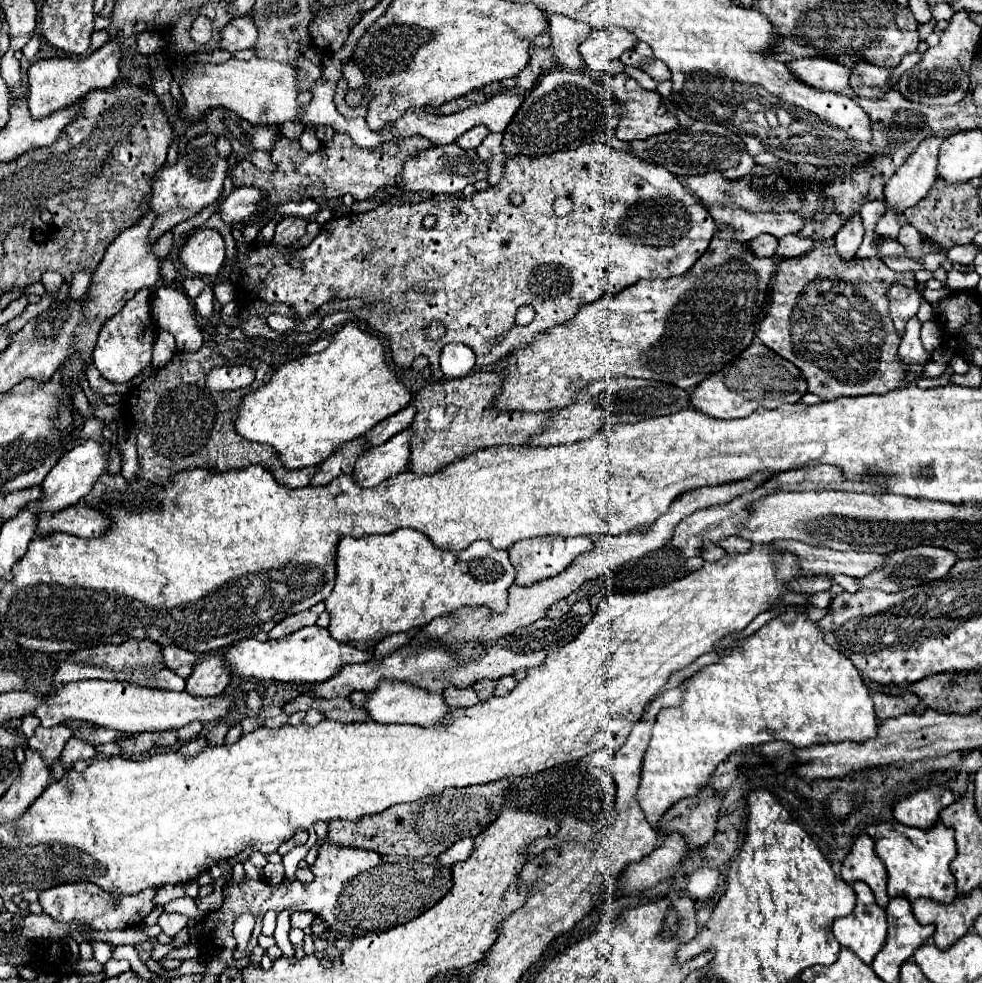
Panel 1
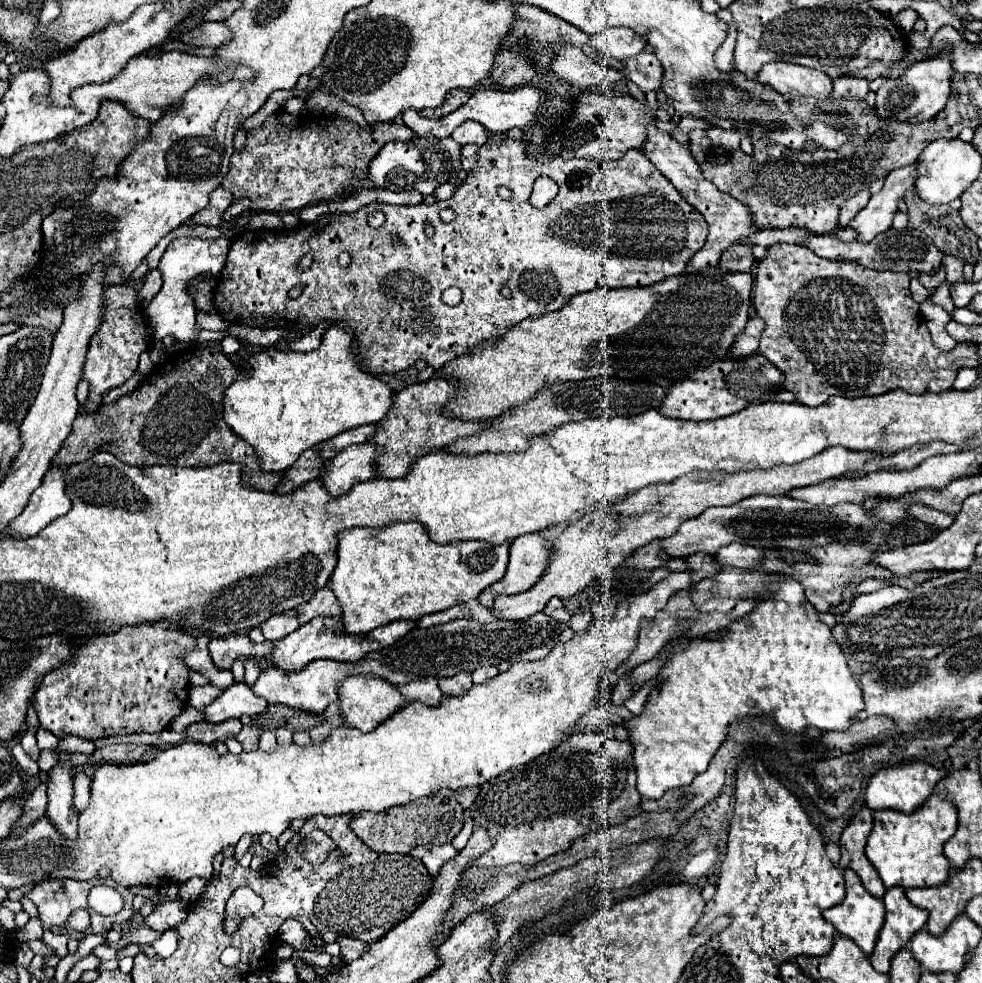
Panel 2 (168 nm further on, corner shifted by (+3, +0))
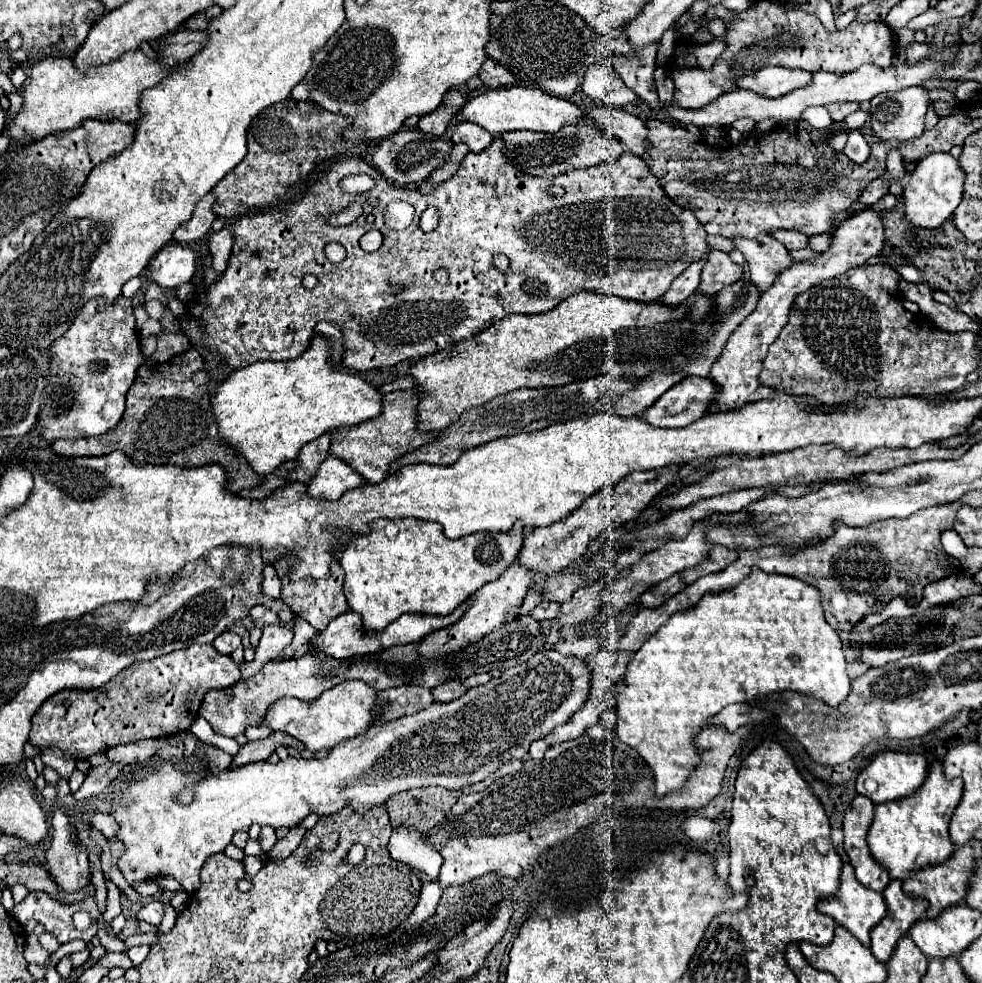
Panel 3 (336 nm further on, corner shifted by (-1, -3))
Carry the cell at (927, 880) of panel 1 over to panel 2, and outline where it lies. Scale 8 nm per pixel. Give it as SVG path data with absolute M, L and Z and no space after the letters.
M933 793L929 799L913 813L905 815L901 811L873 811L873 831L867 839L865 855L889 887L935 887L947 881L949 861L945 859L943 845L955 835L957 829L957 807Z

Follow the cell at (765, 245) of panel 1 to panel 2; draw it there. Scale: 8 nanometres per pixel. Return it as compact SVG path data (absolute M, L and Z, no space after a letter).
M733 245L729 251L723 251L719 265L727 271L749 271L753 267L755 259L751 255L749 245Z

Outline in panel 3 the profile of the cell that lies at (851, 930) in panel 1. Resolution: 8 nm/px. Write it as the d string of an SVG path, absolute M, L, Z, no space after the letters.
M845 864L843 872L841 872L841 888L839 888L839 892L833 898L821 900L817 904L817 910L821 914L831 916L839 926L847 928L859 942L863 942L865 948L869 948L871 946L871 930L885 918L887 904L885 904L883 894L877 894L877 892L861 886L861 882L857 882L857 878L853 874L853 866Z

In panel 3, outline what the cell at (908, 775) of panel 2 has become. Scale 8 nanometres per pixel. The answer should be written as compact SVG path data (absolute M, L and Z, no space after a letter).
M879 752L873 762L859 774L857 778L857 792L861 796L871 798L875 804L901 800L915 794L921 784L925 782L929 772L929 764L921 754L905 754L905 752Z

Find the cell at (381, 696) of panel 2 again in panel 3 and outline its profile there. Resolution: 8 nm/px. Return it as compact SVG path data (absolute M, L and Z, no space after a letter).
M345 680L321 694L317 702L299 702L297 698L279 698L275 700L265 716L261 718L261 726L269 726L271 730L281 730L305 744L311 752L331 750L343 740L357 738L365 734L373 722L373 708L377 702L377 690L361 680Z

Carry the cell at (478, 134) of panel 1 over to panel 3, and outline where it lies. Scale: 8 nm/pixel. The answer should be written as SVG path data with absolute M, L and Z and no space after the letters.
M459 122L451 140L453 140L453 144L465 142L471 152L481 152L491 144L493 136L485 128L477 126L473 122Z

